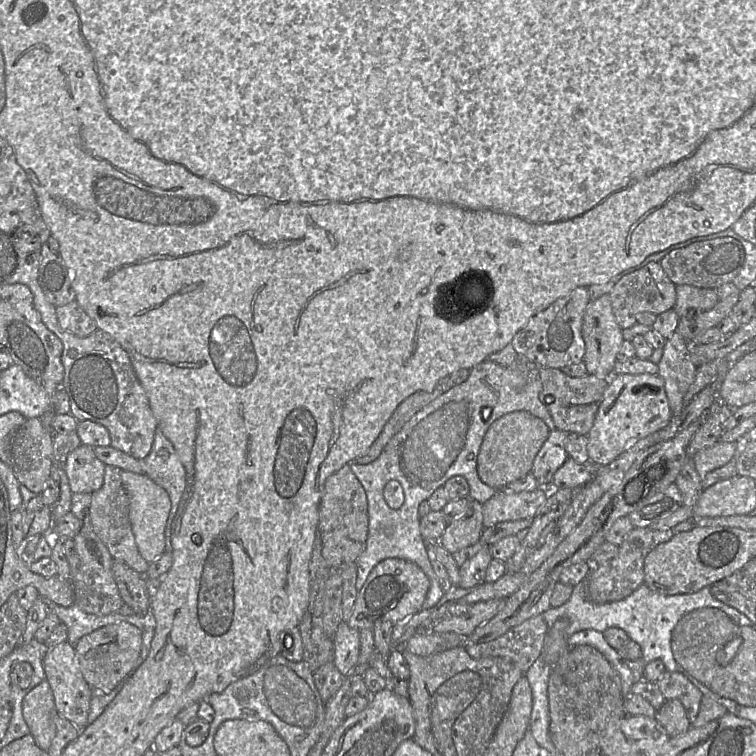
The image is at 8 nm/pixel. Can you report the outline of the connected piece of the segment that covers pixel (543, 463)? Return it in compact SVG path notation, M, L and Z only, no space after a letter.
M558 429L551 431L548 439L536 455L530 473L535 476L539 487L551 489L555 472L569 458L565 450L567 436L568 433Z

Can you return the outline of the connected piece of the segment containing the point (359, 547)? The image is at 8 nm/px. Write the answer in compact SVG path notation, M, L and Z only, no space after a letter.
M349 464L327 478L319 503L319 521L316 534L321 536L322 556L334 570L338 570L350 562L356 562L364 550L368 534L367 509L365 490Z

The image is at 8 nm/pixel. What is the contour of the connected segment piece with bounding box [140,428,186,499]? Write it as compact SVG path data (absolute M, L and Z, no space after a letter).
M157 428L153 440L153 445L149 454L140 460L143 468L143 474L148 476L157 485L162 487L168 494L179 499L182 497L186 487L186 472L181 463L172 443L164 436L164 434Z

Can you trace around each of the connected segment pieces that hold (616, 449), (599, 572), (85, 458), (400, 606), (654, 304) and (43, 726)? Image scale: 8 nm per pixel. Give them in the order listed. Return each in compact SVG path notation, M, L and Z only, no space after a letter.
M613 374L587 434L589 462L593 466L611 463L640 439L666 427L672 416L664 381L658 374Z
M650 527L633 528L618 546L618 554L603 566L593 566L587 577L588 597L597 604L620 601L632 594L644 584L644 561L646 556L659 544L669 541L673 536L672 529L654 530Z
M82 444L72 451L66 460L66 474L72 493L93 493L103 484L105 464L99 460L91 446Z
M398 558L385 559L372 569L364 585L358 591L347 623L358 631L372 630L377 620L387 620L394 625L402 623L423 609L429 587L429 578L415 563Z
M649 262L644 267L622 277L609 293L613 313L622 329L634 326L639 313L659 315L674 309L676 285L669 279L659 262Z
M47 680L42 681L23 700L23 717L30 734L37 745L48 751L56 735L56 717L54 695Z

